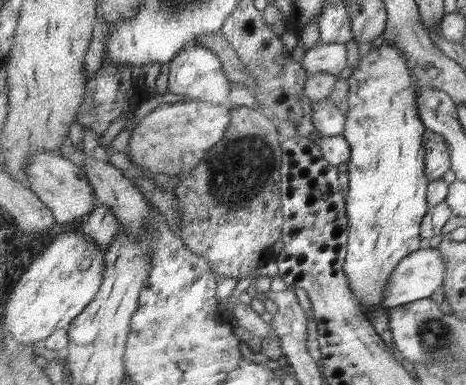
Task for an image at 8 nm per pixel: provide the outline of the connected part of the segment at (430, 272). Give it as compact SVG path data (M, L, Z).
M423 246L403 259L391 275L384 292L382 308L397 308L433 296L446 280L446 260L438 248Z

